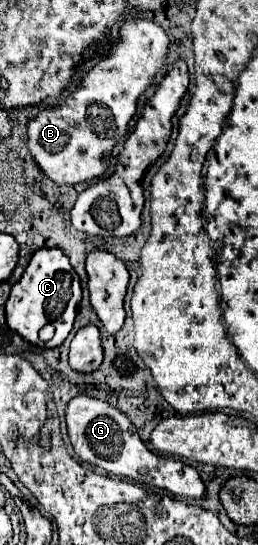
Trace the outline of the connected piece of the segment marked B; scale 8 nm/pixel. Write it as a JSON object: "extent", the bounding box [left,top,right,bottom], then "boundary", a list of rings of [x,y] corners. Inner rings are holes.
{"extent":[28,17,170,185],"boundary":[[[126,17],[120,27],[120,41],[112,45],[108,57],[84,73],[78,89],[28,121],[28,149],[56,185],[92,181],[108,171],[112,149],[126,137],[128,123],[136,113],[136,99],[164,65],[168,45],[170,39],[160,25],[146,17]]]}

